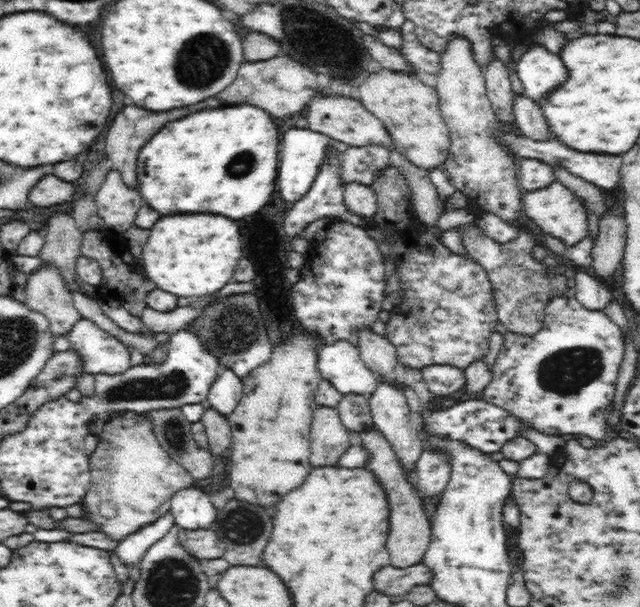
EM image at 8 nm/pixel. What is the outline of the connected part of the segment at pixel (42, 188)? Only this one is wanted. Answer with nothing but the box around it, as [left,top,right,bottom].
[28,176,75,207]

